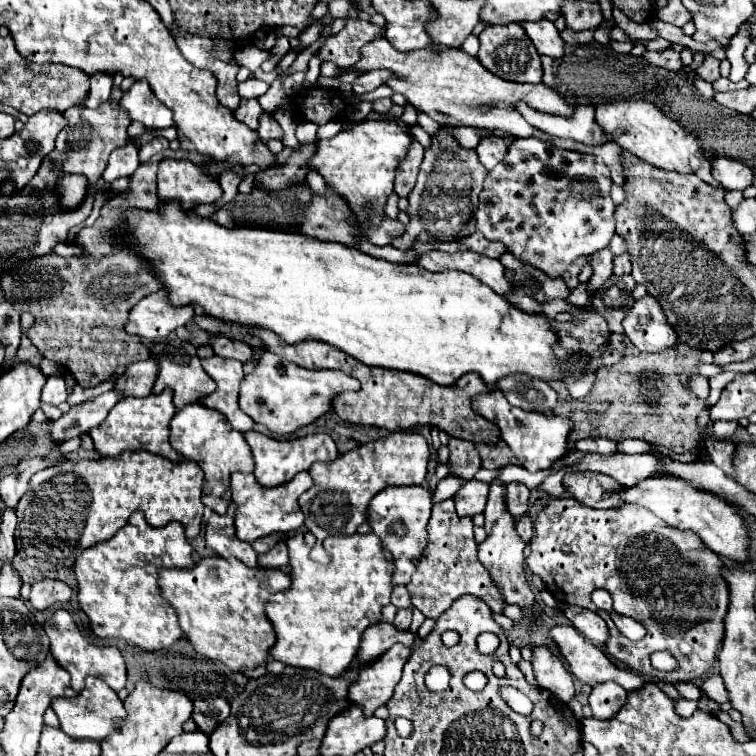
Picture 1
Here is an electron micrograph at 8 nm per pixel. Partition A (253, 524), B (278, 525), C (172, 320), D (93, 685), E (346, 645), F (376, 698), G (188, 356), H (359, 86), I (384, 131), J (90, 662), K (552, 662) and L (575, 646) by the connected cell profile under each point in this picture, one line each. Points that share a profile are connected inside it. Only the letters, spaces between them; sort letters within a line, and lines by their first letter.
A B
C
D
E
F
G
H
I
J
K
L

